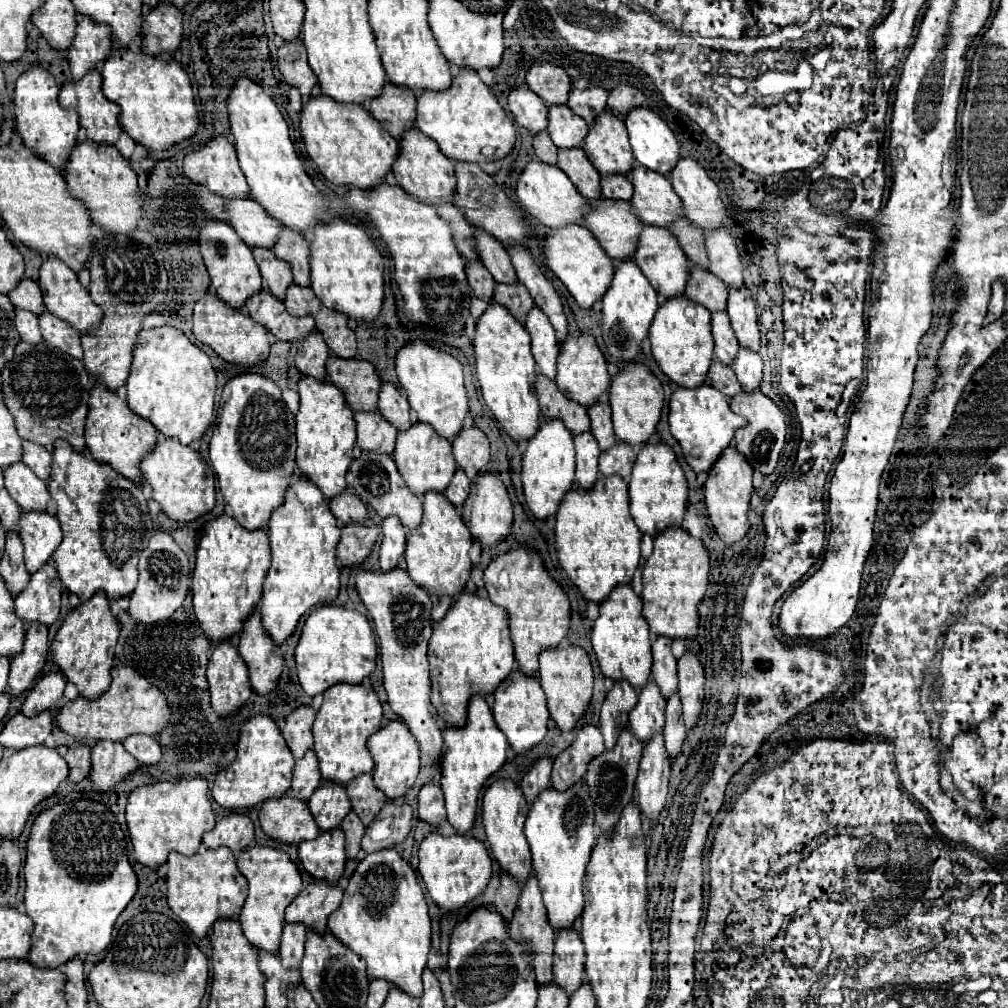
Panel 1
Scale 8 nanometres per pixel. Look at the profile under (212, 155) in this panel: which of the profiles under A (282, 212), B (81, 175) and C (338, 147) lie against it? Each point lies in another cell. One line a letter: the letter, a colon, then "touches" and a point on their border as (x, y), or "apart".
A: touches (246, 181)
B: apart
C: apart

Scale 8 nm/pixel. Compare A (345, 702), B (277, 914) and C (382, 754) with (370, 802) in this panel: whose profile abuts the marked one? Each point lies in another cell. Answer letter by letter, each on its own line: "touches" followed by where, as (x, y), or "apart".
A: touches (356, 777)
B: apart
C: touches (377, 788)

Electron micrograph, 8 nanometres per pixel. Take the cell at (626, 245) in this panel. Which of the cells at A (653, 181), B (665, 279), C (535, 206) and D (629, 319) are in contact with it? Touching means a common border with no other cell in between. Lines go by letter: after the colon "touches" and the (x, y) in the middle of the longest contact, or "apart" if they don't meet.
A: touches (635, 213)
B: touches (638, 241)
C: touches (587, 214)
D: touches (623, 260)

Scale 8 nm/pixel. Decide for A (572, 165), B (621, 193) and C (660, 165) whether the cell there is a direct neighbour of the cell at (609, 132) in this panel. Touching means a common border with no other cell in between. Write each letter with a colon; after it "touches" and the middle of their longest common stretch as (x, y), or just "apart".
A: touches (590, 161)
B: touches (615, 174)
C: touches (629, 141)

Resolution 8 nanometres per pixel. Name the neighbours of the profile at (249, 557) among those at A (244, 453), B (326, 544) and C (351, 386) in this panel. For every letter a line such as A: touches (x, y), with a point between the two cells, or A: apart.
A: touches (243, 526)
B: touches (267, 570)
C: apart

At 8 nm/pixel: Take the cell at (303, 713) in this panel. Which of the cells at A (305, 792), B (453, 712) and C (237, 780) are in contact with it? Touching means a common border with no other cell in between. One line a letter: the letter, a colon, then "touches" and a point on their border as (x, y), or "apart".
A: touches (304, 755)
B: apart
C: touches (287, 746)

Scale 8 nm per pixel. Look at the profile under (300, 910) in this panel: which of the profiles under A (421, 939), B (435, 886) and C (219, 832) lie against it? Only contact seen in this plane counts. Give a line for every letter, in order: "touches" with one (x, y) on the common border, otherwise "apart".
A: touches (334, 911)
B: apart
C: apart

